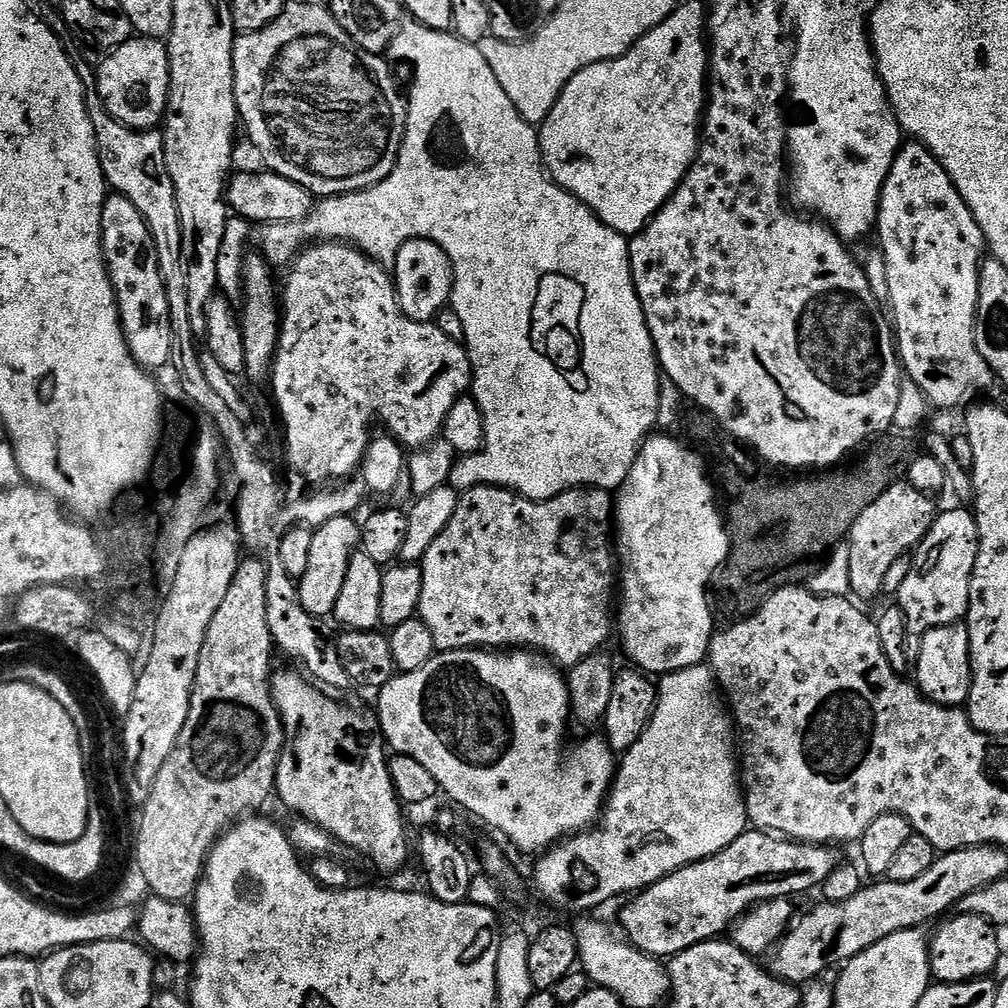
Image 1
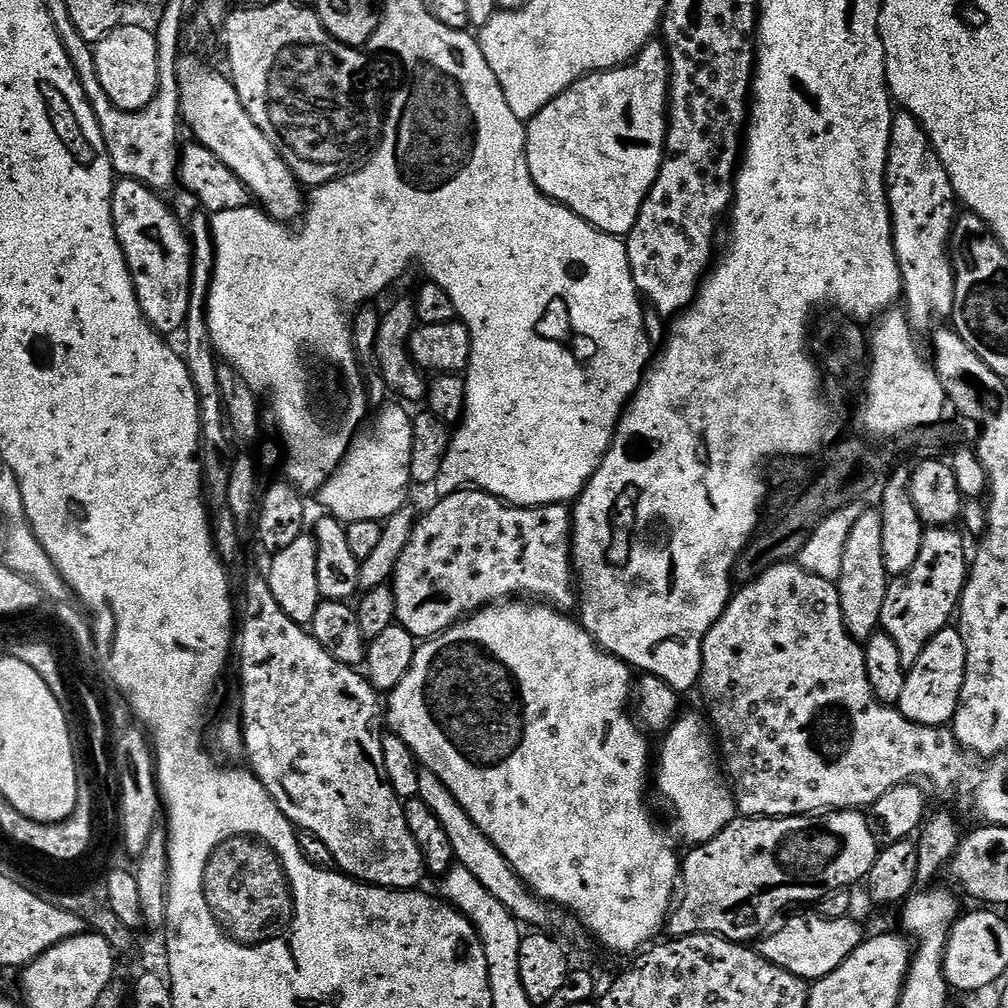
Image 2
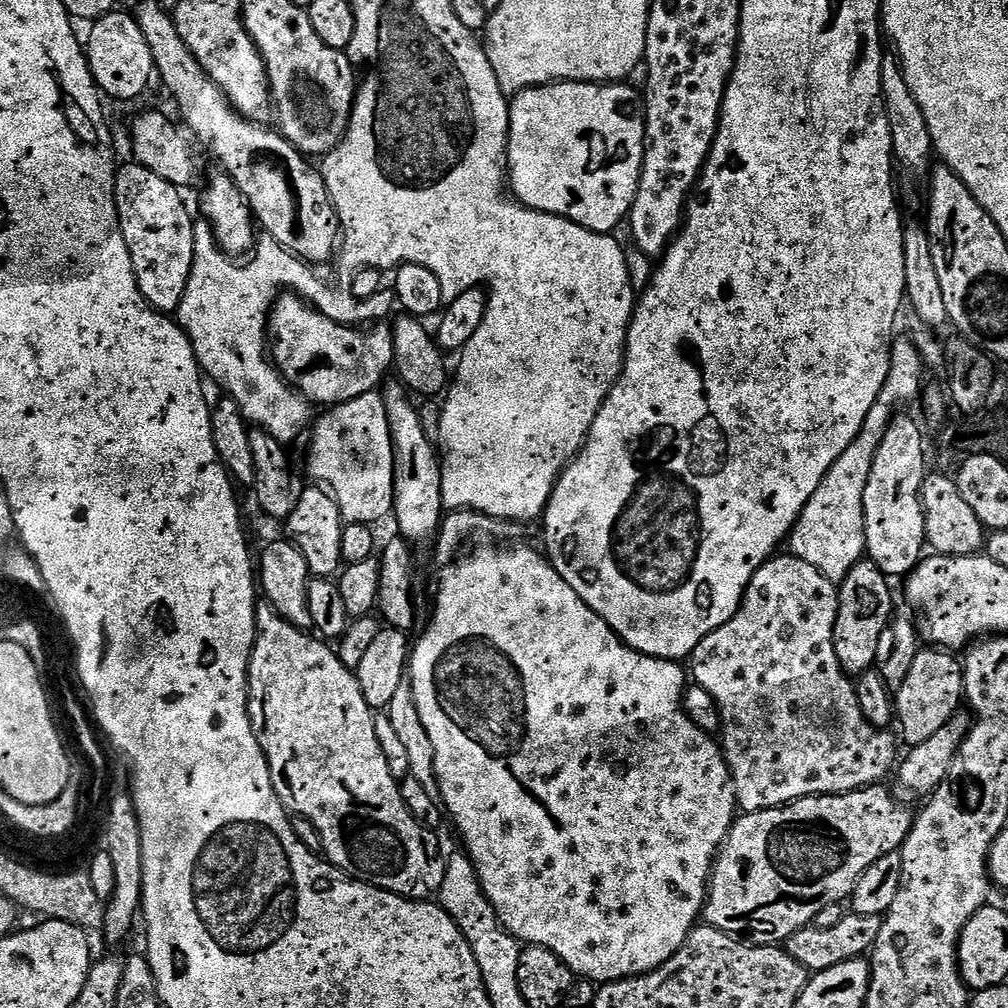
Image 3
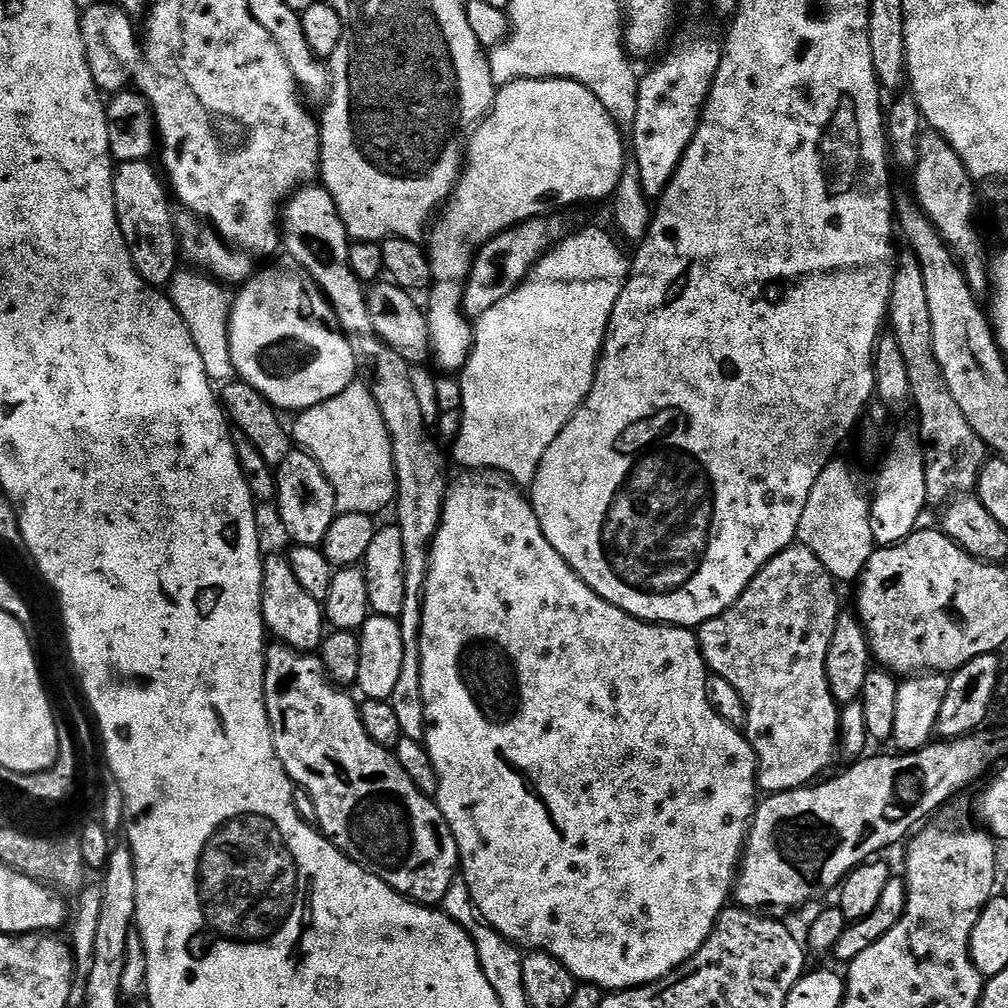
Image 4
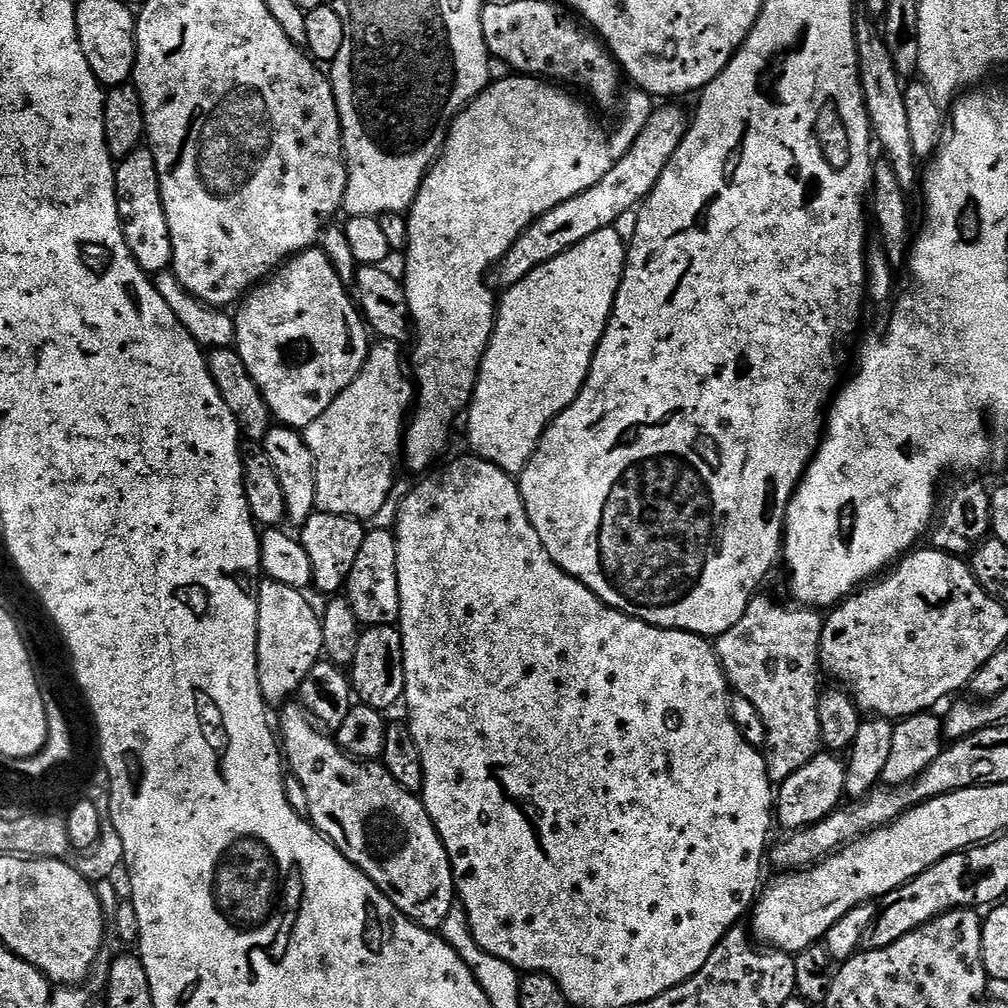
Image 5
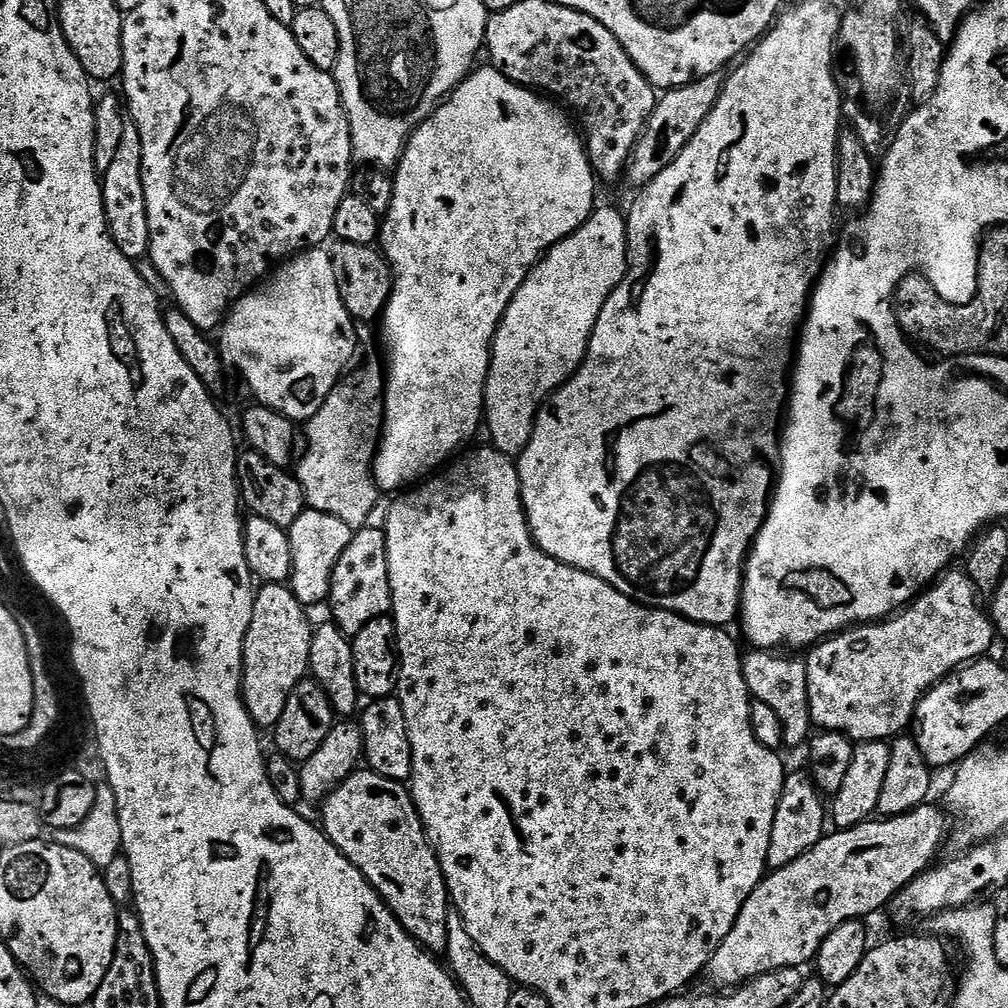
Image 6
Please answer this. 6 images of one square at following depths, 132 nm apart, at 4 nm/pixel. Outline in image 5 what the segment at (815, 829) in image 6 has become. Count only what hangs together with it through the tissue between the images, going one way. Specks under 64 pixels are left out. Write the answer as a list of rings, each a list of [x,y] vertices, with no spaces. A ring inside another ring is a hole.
[[[821,750],[816,753],[802,770],[794,770],[790,778],[779,781],[774,796],[774,820],[784,827],[785,833],[796,832],[800,828],[809,828],[822,822],[831,812],[841,807],[845,799],[846,763],[837,753]]]

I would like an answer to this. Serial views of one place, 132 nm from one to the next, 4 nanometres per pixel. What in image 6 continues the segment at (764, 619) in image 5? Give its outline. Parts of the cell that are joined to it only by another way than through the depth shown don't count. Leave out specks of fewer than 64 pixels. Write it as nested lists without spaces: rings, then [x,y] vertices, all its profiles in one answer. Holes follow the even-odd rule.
[[[752,650],[743,657],[744,677],[748,687],[748,695],[758,704],[770,706],[774,714],[782,722],[784,743],[790,749],[803,749],[809,743],[814,732],[812,715],[810,714],[810,698],[806,682],[806,663],[799,655],[783,656],[780,650]]]

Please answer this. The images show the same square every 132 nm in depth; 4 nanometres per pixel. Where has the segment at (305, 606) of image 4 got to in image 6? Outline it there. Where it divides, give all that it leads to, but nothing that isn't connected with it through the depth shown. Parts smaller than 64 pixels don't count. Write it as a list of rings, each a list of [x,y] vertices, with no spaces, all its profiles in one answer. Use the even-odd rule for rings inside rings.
[[[287,583],[264,584],[257,591],[254,614],[244,639],[244,705],[261,730],[275,729],[286,702],[300,680],[309,675],[310,642],[314,624],[308,621],[305,605],[294,598]]]

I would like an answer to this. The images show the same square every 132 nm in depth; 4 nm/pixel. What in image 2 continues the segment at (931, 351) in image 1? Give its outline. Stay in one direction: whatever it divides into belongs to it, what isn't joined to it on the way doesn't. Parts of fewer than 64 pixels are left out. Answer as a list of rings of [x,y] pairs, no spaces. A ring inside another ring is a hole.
[[[903,110],[892,117],[886,183],[892,237],[904,283],[902,300],[915,331],[927,333],[935,329],[938,322],[947,321],[952,315],[956,275],[952,269],[950,245],[958,215],[958,201],[950,174],[946,166],[942,166],[926,130],[914,114]]]

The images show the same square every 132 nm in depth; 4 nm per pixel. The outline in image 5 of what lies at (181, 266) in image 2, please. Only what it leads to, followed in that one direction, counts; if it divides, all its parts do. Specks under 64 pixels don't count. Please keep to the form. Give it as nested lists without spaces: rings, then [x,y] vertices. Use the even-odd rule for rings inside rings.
[[[147,147],[135,148],[126,159],[116,164],[116,198],[126,246],[138,266],[149,274],[169,271],[172,243],[168,237],[166,210],[162,206],[156,163]]]

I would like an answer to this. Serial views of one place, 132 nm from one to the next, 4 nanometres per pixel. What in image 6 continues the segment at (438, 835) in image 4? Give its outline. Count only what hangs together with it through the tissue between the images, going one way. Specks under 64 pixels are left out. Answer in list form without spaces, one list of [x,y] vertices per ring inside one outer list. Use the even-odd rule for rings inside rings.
[[[357,770],[346,777],[337,788],[323,801],[324,824],[322,831],[333,846],[353,864],[363,876],[372,883],[372,888],[384,899],[384,904],[396,915],[421,948],[433,953],[447,953],[448,913],[450,897],[436,851],[428,840],[428,829],[420,820],[411,791],[401,781],[382,778],[371,770]]]

